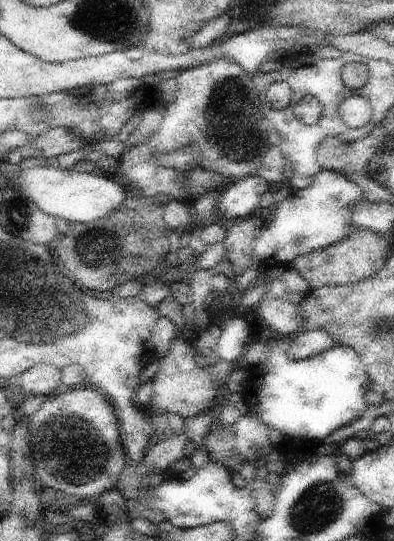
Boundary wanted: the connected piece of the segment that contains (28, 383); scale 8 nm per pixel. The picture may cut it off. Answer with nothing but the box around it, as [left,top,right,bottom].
[19,363,62,396]

